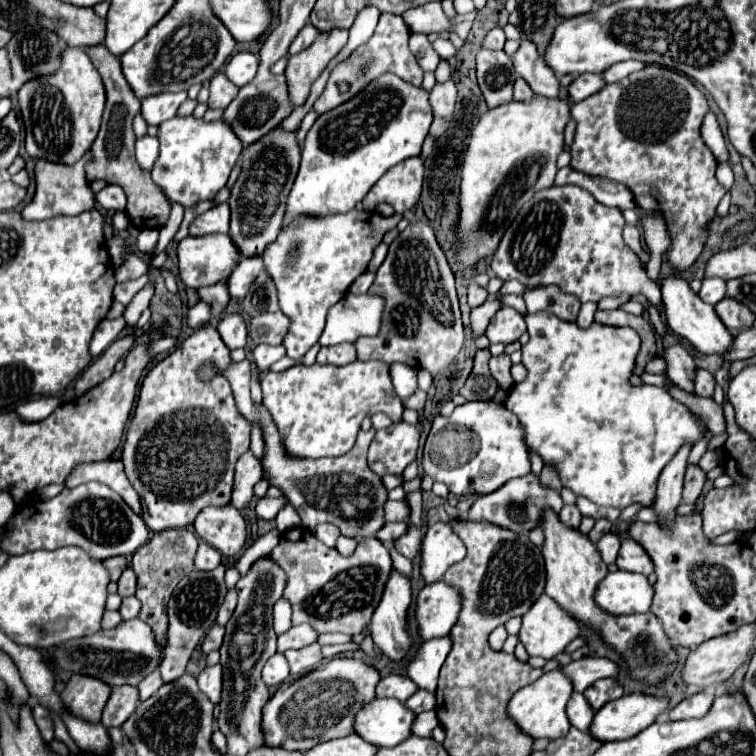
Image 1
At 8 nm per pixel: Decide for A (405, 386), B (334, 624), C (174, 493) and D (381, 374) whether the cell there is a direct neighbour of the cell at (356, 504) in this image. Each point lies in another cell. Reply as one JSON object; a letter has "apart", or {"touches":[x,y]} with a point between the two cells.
{"A":"apart","B":{"touches":[366,538]},"C":{"touches":[233,394]},"D":{"touches":[303,458]}}

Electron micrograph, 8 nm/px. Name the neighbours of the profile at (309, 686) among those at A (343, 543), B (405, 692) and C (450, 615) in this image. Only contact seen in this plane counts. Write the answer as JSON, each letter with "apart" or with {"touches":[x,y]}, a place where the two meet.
{"A":"apart","B":{"touches":[375,686]},"C":"apart"}

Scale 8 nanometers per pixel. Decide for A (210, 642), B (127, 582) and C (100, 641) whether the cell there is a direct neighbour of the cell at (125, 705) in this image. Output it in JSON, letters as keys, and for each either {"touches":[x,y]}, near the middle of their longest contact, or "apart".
{"A":"apart","B":"apart","C":{"touches":[123,684]}}

